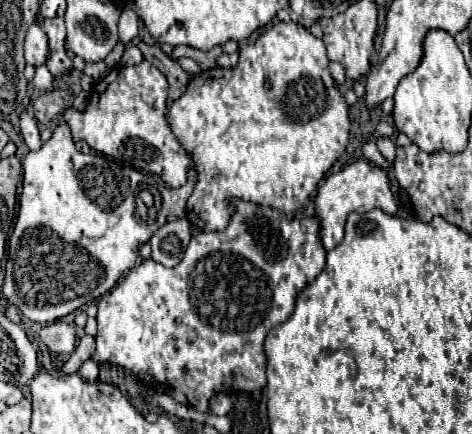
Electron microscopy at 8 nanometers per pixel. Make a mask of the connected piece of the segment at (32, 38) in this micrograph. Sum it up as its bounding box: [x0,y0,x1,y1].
[25,22,49,68]

